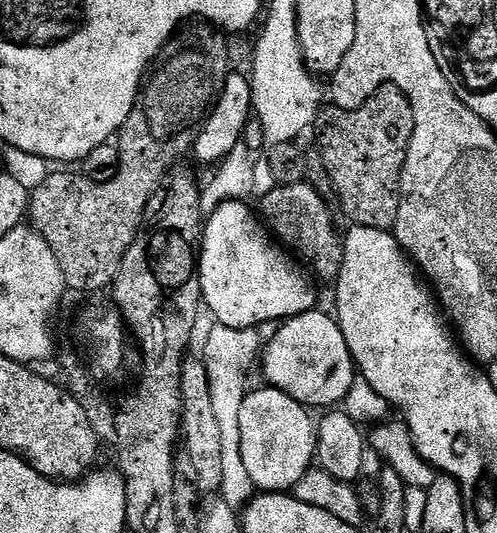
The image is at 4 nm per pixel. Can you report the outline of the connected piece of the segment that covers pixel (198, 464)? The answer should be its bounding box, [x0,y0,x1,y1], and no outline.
[180,357,223,493]

